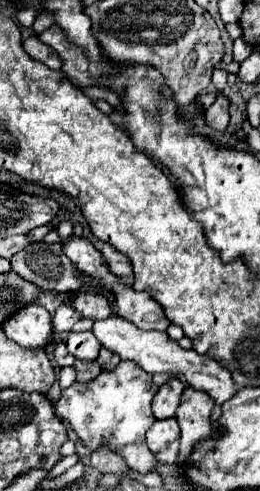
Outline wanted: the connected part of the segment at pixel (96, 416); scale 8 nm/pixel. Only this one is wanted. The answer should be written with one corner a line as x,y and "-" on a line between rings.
121,361
115,369
101,371
89,383
75,381
71,387
67,387
57,401
55,413
59,419
65,419
69,423
69,427
77,433
79,441
89,451
107,447
121,455
133,471
145,475
157,467
155,455
145,443
145,433
155,423
151,411
151,401
155,393
157,387
153,385
147,371
143,371
137,363

